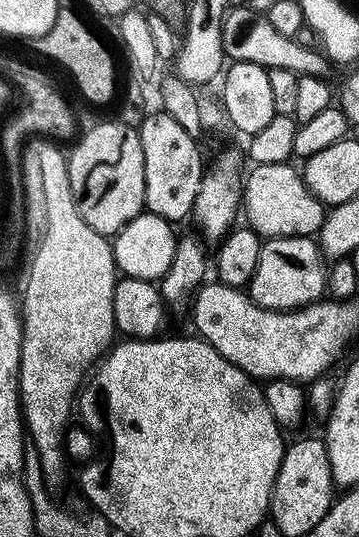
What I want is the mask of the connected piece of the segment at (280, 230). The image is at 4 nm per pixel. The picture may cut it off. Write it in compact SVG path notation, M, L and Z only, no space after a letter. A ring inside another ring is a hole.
M290 162L277 165L254 164L246 172L243 184L242 214L252 231L267 239L280 239L294 235L314 236L325 214L325 206L307 187L302 174L291 168Z

